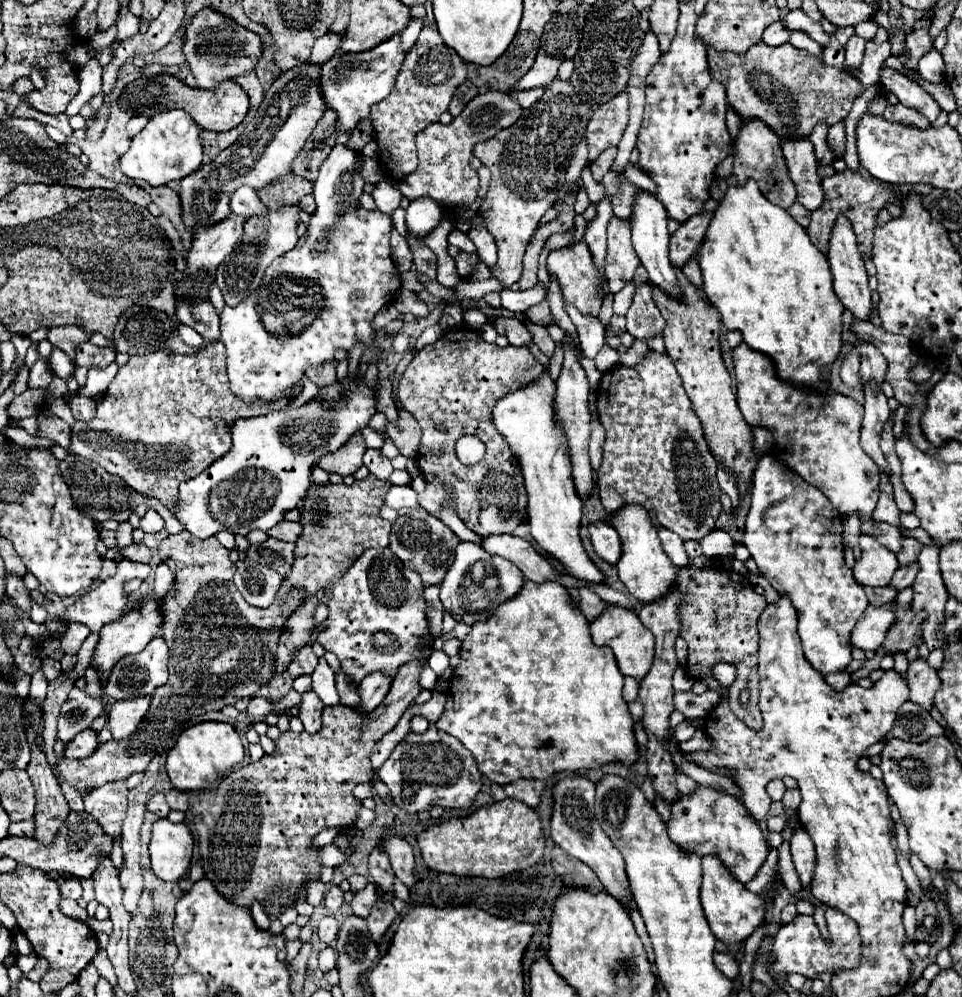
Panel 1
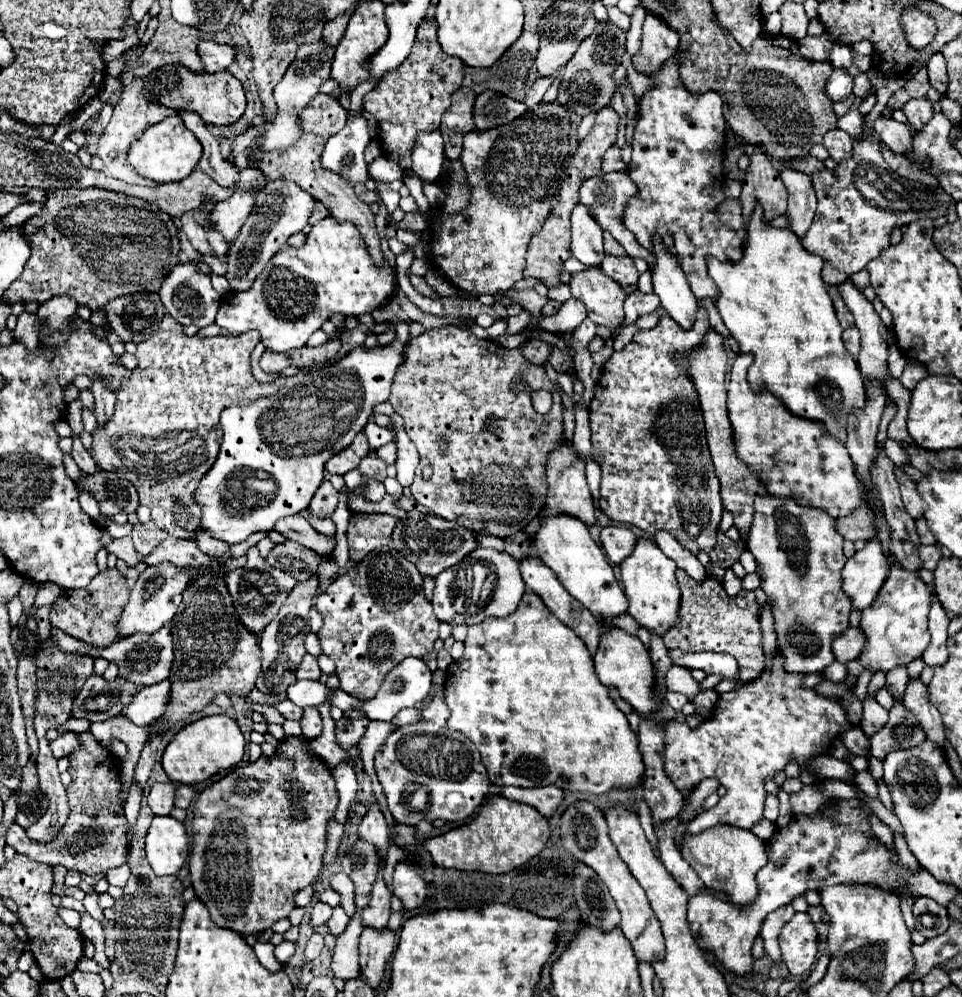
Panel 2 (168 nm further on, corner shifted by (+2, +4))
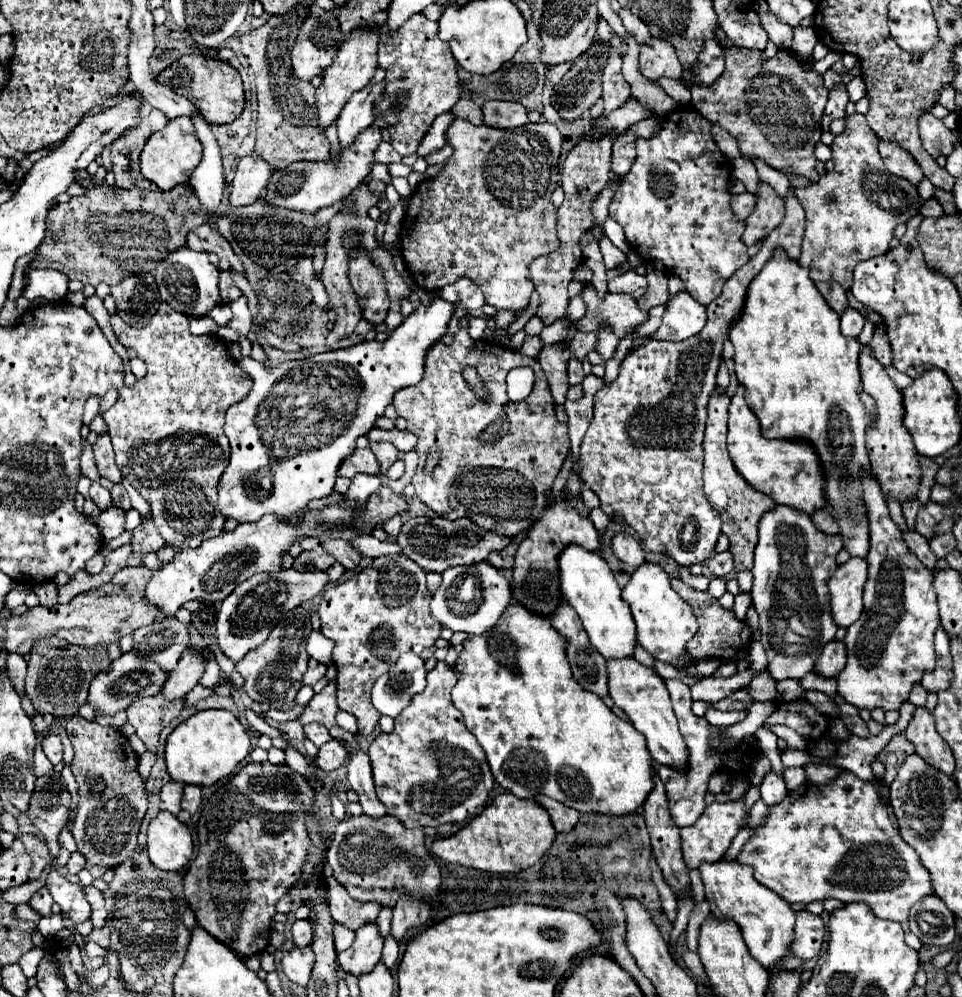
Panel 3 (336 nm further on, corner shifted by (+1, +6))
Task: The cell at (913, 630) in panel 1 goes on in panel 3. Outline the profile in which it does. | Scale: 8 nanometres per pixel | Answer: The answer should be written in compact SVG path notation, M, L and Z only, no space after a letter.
M862 476L864 480L864 500L868 506L868 520L870 520L870 552L866 556L868 560L868 580L864 584L864 610L862 618L856 620L844 638L846 646L846 668L838 674L838 694L858 710L900 710L900 706L908 700L910 690L920 684L924 672L932 672L936 666L934 656L934 632L940 628L938 618L938 602L936 602L936 590L932 588L934 574L924 568L924 564L912 556L912 552L906 548L906 542L892 522L888 514L886 500L882 496L882 490L878 488L878 480L874 476Z

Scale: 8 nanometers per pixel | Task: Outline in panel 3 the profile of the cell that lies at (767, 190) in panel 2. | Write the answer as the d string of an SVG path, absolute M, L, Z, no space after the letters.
M760 184L756 208L746 218L746 230L742 236L744 244L752 246L756 242L762 242L774 228L780 226L784 214L784 202L778 198L778 194L768 184Z

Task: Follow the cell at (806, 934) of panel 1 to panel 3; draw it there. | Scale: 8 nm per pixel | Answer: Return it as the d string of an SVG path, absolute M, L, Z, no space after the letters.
M806 910L796 912L796 928L794 928L794 944L792 954L800 956L804 960L812 960L814 956L818 956L822 942L824 942L824 922L820 916L814 916Z

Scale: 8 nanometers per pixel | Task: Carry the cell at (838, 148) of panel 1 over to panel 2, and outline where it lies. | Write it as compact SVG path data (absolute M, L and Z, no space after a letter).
M839 128L833 130L833 132L829 132L829 134L825 134L823 146L827 148L829 156L831 156L837 164L843 162L843 160L849 160L851 154L853 154L853 140L851 140L851 136L849 136L847 132L839 130Z

